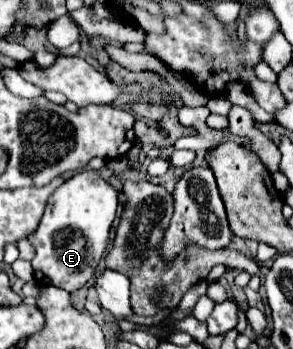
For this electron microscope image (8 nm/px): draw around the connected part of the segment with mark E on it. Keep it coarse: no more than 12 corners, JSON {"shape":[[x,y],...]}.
{"shape":[[93,169],[49,197],[33,275],[77,291],[93,279],[117,191]]}

